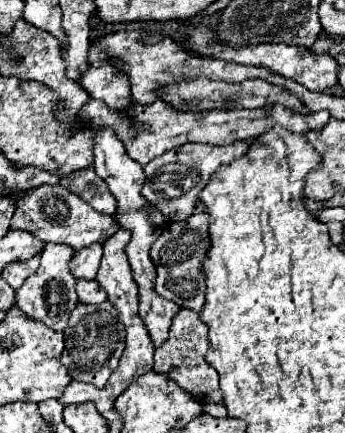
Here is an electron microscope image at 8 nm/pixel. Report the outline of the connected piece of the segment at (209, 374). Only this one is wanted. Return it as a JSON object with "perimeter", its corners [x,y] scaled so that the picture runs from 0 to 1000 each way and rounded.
{"perimeter":[[[525,714],[513,732],[496,746],[484,788],[449,806],[449,843],[443,852],[467,866],[484,866],[496,880],[507,880],[536,903],[554,903],[559,917],[571,917],[577,931],[641,931],[641,898],[635,898],[635,866],[623,861],[623,848],[594,829],[606,806],[600,783],[600,751],[583,741],[577,723],[559,714]]]}

